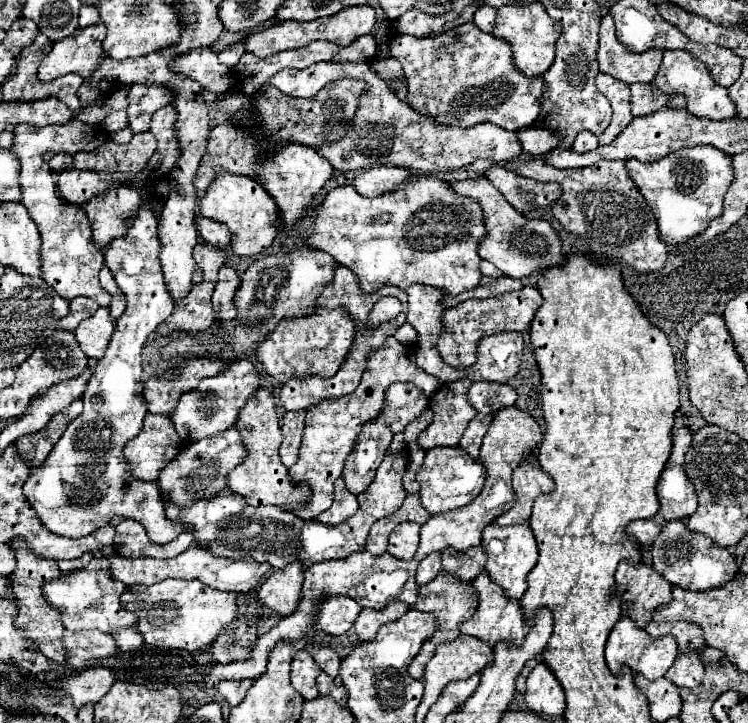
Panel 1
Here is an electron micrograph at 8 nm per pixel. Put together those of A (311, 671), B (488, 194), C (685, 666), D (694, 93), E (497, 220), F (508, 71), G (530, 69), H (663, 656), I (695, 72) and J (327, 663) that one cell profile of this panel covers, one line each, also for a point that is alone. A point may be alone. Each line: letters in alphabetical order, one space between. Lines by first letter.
A
B E
C
D I
F
G
H
J

